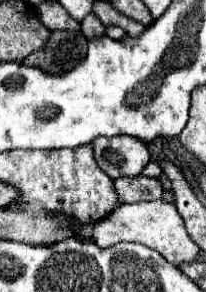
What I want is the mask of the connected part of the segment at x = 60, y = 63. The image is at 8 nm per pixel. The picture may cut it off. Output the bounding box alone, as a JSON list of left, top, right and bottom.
[23,32,87,74]

